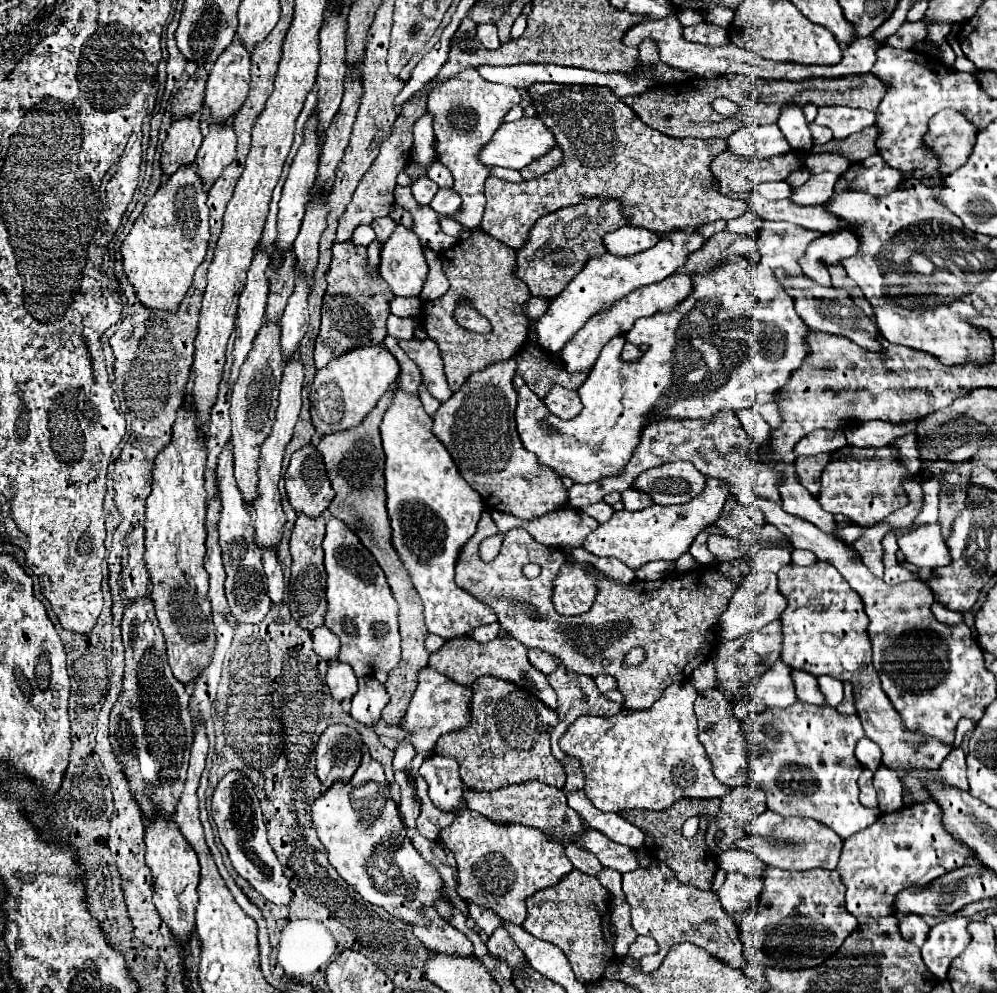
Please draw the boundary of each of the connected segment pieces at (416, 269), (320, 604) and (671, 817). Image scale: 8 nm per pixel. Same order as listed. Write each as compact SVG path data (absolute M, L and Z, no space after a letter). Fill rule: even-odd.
M398 225L380 251L380 275L394 295L420 297L428 277L428 263L418 237Z
M300 513L290 537L290 553L292 553L290 613L306 631L312 631L314 627L322 625L326 613L326 571L324 571L324 549L322 549L324 533L326 533L324 515L314 519Z
M678 799L672 807L668 807L664 811L626 809L620 815L624 815L632 825L636 825L638 829L642 829L646 833L646 847L650 849L650 853L654 857L658 857L660 861L664 861L682 883L708 891L718 865L716 865L716 859L710 859L706 855L704 835L706 835L706 827L718 815L718 811L720 811L720 799ZM692 815L700 817L700 831L696 833L696 837L686 839L682 835L682 823Z

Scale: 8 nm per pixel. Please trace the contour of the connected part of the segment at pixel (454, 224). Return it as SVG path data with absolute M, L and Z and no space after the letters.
M440 217L440 227L442 227L442 231L444 231L446 235L452 235L452 237L456 237L456 239L460 239L462 229L464 229L462 223L458 223L458 221L454 221L454 219L448 219L448 217Z

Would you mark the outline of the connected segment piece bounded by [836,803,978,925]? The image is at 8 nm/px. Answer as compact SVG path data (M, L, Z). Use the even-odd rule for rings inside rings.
M914 803L892 813L882 813L870 827L844 839L836 871L846 885L848 911L860 925L866 925L868 919L890 915L890 903L894 903L898 891L926 887L940 875L968 865L970 859L978 861L978 855L944 829L940 805Z

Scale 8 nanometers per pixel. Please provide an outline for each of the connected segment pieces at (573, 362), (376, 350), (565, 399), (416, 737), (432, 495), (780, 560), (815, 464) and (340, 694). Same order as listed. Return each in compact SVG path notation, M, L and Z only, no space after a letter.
M672 273L664 281L658 281L658 283L640 287L638 291L632 291L630 295L626 295L626 299L620 299L610 311L602 311L602 315L594 315L594 319L590 319L586 323L586 327L582 327L582 331L578 331L578 335L574 335L574 339L570 339L570 343L566 343L566 347L560 351L560 357L566 365L566 371L570 375L586 371L594 363L594 359L598 357L600 349L612 337L626 335L634 327L636 319L650 317L650 315L656 315L656 313L668 313L678 303L682 303L690 293L692 293L692 279L686 273Z
M384 345L358 347L350 351L350 355L332 359L322 371L316 373L310 385L310 415L316 431L320 435L330 435L358 427L396 381L398 371L398 361Z
M554 385L550 389L550 393L546 395L544 403L560 419L572 419L582 411L582 403L580 403L578 393L572 389L566 389L562 385Z
M430 667L420 669L418 687L416 687L412 701L400 723L400 729L410 733L404 741L414 747L416 755L428 755L428 757L434 755L434 745L440 735L466 729L472 723L472 711L470 711L472 695L474 695L472 687L458 685L452 679L448 679L446 675L440 675L438 671L434 671Z
M402 389L396 391L394 403L388 407L382 419L380 435L386 453L386 507L390 511L390 523L394 527L394 547L402 555L402 563L410 571L412 583L422 597L428 631L442 639L456 639L466 637L476 627L494 623L494 611L454 583L454 565L458 553L462 545L474 535L484 503L482 497L472 491L472 487L462 479L450 453L432 433L432 417L424 411L418 395L408 395Z
M770 547L759 550L754 556L747 556L753 571L776 573L780 567L784 567L791 562L791 553Z
M826 453L822 455L822 461L810 461L810 459L796 459L794 461L794 469L796 469L796 477L798 477L798 483L802 487L806 487L814 497L818 495L820 491L820 483L818 483L818 475L822 473L822 467L826 465L826 459L830 459L832 455Z
M338 659L328 663L326 683L330 687L330 693L336 701L344 701L348 697L354 697L356 687L356 675L348 663L342 663Z

